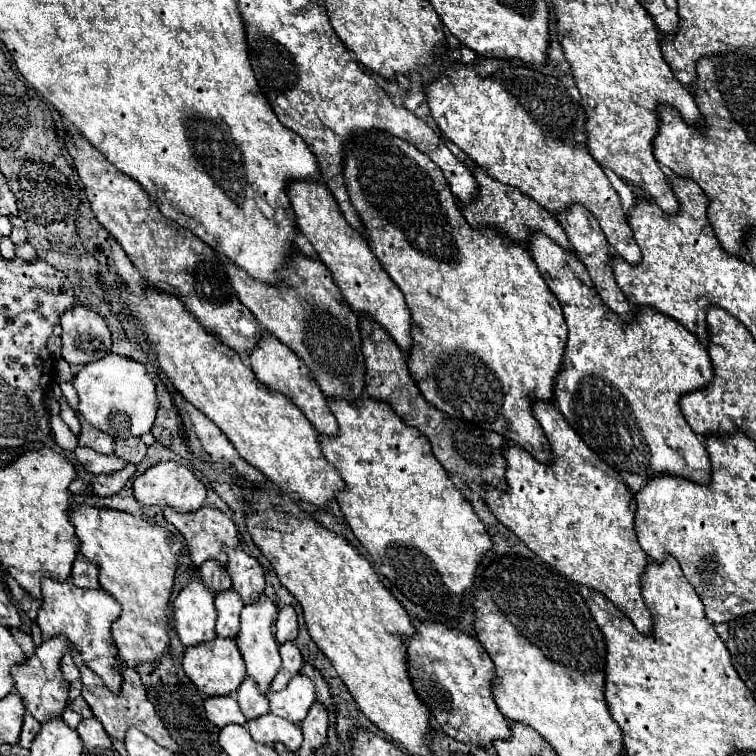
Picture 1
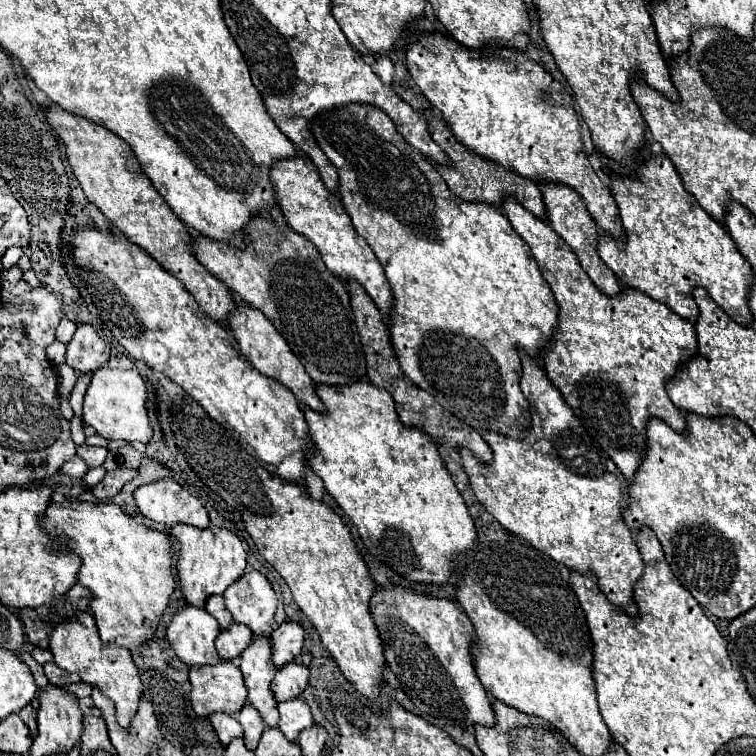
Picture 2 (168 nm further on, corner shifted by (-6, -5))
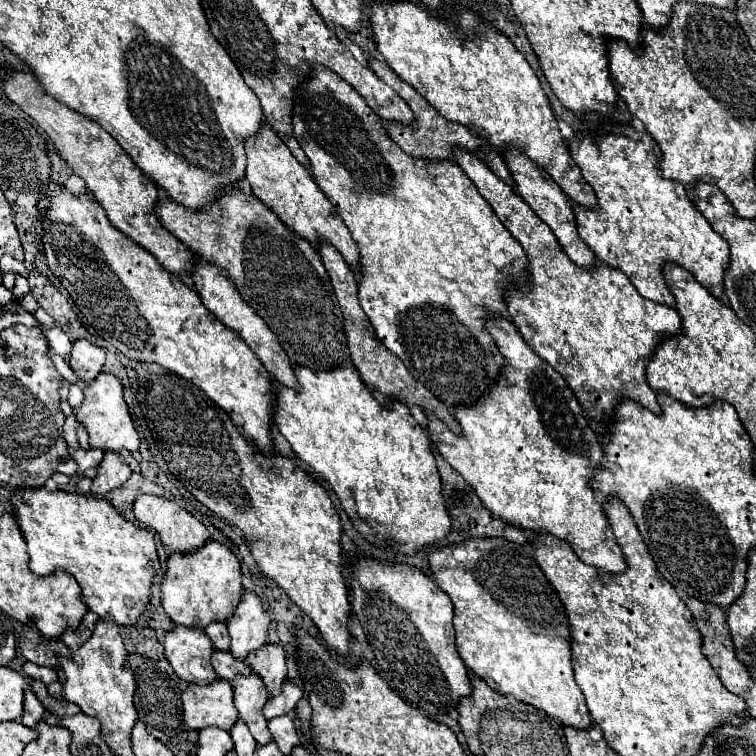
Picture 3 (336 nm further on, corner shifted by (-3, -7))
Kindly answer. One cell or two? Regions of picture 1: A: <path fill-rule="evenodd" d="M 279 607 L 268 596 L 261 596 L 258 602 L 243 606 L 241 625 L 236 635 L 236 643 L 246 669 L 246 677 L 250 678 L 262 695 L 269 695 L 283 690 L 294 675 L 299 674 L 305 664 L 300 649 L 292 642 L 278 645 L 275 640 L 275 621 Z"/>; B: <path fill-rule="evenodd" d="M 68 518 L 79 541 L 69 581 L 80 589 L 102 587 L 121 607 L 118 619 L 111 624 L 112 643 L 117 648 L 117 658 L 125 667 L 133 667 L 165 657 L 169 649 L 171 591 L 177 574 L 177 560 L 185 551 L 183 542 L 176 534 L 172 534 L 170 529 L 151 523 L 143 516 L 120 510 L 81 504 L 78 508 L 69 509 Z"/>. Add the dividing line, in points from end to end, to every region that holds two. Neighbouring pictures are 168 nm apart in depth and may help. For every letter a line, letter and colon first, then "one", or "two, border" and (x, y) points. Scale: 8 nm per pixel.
A: two, border (279, 645), (280, 666), (269, 684), (271, 692)
B: two, border (77, 555), (84, 557), (95, 565), (99, 586)

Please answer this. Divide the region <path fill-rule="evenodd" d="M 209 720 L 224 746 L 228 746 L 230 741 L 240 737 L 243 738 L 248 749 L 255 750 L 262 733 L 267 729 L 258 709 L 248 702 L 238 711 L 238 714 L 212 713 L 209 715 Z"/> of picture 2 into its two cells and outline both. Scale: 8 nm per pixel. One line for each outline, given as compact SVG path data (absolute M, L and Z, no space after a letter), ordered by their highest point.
M248 702L238 711L238 714L233 714L233 716L243 727L243 741L246 747L250 750L255 750L258 742L260 742L262 733L267 729L264 718L262 718L258 709L255 709Z
M222 712L212 713L209 715L209 720L222 745L228 746L228 743L235 738L243 738L243 727L233 715Z

